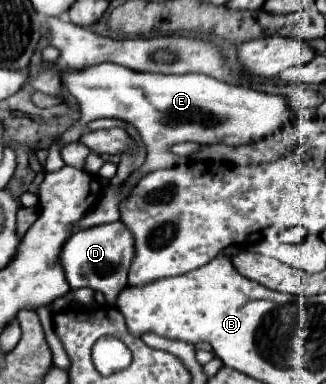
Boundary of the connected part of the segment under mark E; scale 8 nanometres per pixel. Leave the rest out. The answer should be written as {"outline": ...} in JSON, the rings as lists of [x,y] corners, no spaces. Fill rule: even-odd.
{"outline":[[[44,62],[38,68],[42,72],[56,70],[62,84],[66,84],[66,88],[78,100],[80,106],[80,118],[48,149],[45,170],[53,172],[65,166],[60,156],[60,148],[64,144],[80,140],[90,120],[116,118],[136,126],[148,150],[146,162],[122,182],[122,188],[138,184],[142,176],[154,170],[170,168],[180,163],[181,159],[170,151],[174,144],[196,142],[196,144],[244,146],[280,132],[296,118],[290,100],[284,100],[286,96],[266,94],[252,88],[226,84],[206,74],[174,76],[174,74],[156,74],[156,72],[134,72],[114,62],[104,62],[82,70],[62,68],[56,62]]]}

